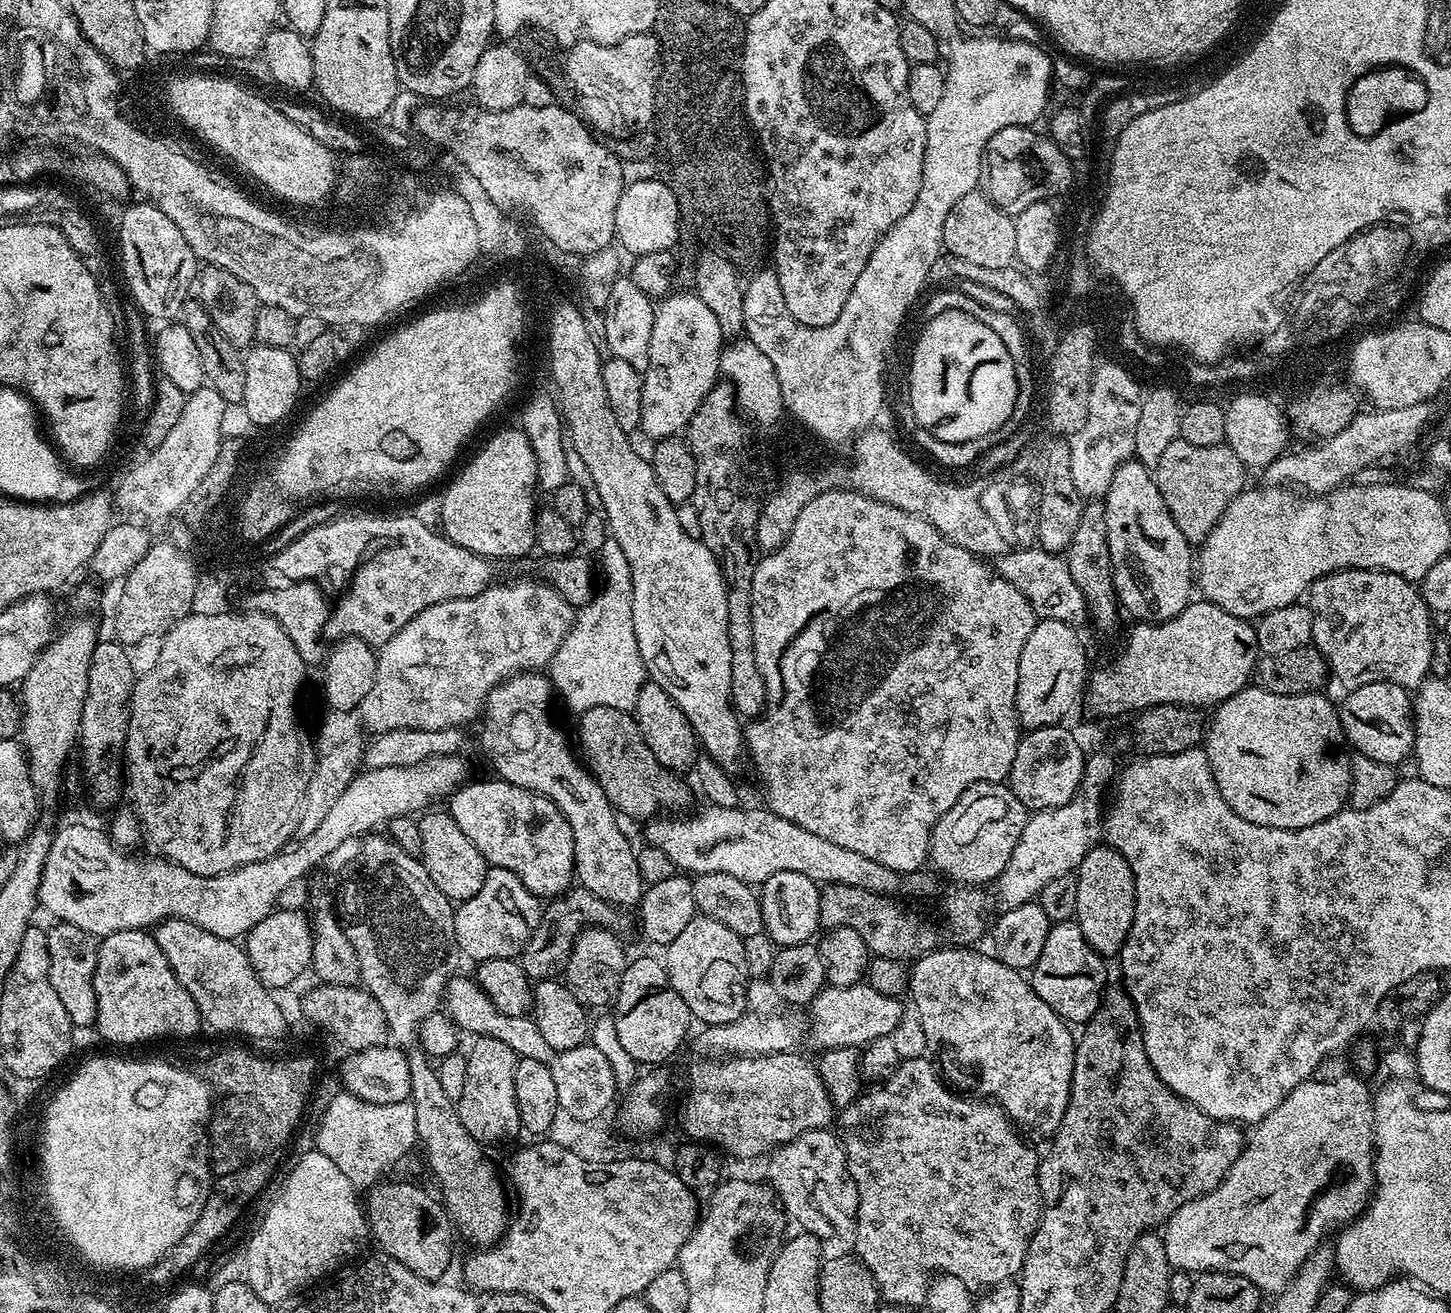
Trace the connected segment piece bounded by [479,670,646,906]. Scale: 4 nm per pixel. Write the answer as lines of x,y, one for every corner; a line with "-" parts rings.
543,671
515,672
501,684
496,684
484,699
482,719
480,724
480,748
488,759
488,764
493,768
499,779
510,782
522,790
537,792
539,796
546,797
566,818
570,830
574,834
574,862
576,863
575,879
579,887
590,890
590,894
598,894
606,902
617,906
624,904
639,905
640,898
646,887
642,874
638,874
637,849
632,848
626,833
620,829
621,821
612,803
591,772
568,749
568,740
564,732
552,721
548,707
554,700
554,689
551,679

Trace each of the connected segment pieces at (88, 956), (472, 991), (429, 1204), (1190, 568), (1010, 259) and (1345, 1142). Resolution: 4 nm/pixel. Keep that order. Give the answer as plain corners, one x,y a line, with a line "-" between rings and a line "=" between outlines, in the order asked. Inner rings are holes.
63,922
53,923
53,928
47,929
48,953
48,981
54,986
54,994
58,994
66,1014
70,1014
70,1022
77,1029
91,1029
96,1022
98,1002
94,994
94,982
92,975
98,962
98,950
100,949
97,937
91,936
86,930
73,924
=
453,975
452,979
448,981
442,993
442,1004
446,1009
446,1015
456,1023
461,1033
473,1032
471,1035
476,1038
481,1036
498,1038
498,1042
506,1042
506,1046
510,1046
510,1050
514,1050
516,1057
522,1060
534,1058
534,1062
542,1062
547,1065
554,1062
557,1056
554,1046
547,1044
546,1037
542,1035
542,1030
538,1030
535,1019
529,1018
527,1015
507,1016
502,1014
494,1006
494,1002
490,1002
488,995
480,989
480,985
471,975
460,975
=
387,1180
377,1182
366,1192
366,1219
371,1239
380,1243
379,1251
383,1255
402,1262
402,1266
414,1270
414,1274
426,1280
443,1281
444,1271
452,1260
452,1236
448,1233
450,1224
442,1215
437,1197
416,1184
=
1135,458
1120,464
1102,503
1112,559
1112,581
1116,587
1119,607
1123,611
1125,608
1133,616
1131,619
1136,622
1161,624
1163,620
1174,618
1194,596
1194,548
1188,543
1182,530
1178,530
1178,522
1174,522
1174,518
1168,512
1149,465
1141,464
=
977,190
966,194
966,198
958,198
954,210
946,214
946,226
942,226
944,239
943,251
957,255
963,261
974,262
975,266
1010,267
1016,260
1014,246
1015,219
1009,213
1003,212
983,191
=
1356,1074
1352,1076
1340,1076
1337,1080
1320,1080
1313,1078
1305,1084
1294,1086
1290,1094
1278,1106
1278,1110
1270,1110
1262,1122
1258,1122
1247,1137
1244,1149
1238,1154
1234,1166
1222,1178
1220,1185
1214,1190
1210,1190
1205,1196
1194,1198
1186,1202
1174,1214
1162,1228
1162,1239
1165,1246
1166,1258
1171,1267
1177,1272
1187,1272
1189,1274
1199,1274
1202,1272
1229,1272
1238,1274
1260,1289
1261,1293
1279,1294
1283,1292
1285,1286
1296,1277
1296,1272
1310,1258
1310,1254
1315,1248
1321,1247
1325,1243
1324,1236
1328,1236
1332,1231
1343,1229
1352,1223
1361,1212
1367,1209
1374,1196
1376,1186
1376,1139
1374,1138
1374,1110
1372,1109
1373,1089
1367,1088
1363,1084
1361,1077

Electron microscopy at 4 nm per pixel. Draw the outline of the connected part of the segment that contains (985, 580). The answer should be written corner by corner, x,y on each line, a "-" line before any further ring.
847,487
822,490
798,514
786,542
781,548
761,555
756,562
754,578
752,579
752,621
754,622
754,654
758,662
758,670
762,670
762,678
766,686
766,698
764,699
764,710
759,716
749,719
743,729
744,747
746,756
752,759
756,772
760,775
760,784
764,787
764,796
768,811
775,816
794,822
802,826
802,830
810,830
810,834
818,834
818,838
826,838
846,850
854,850
866,858
874,858
874,862
882,862
882,866
890,866
890,870
899,872
919,872
925,867
929,859
928,847
934,826
962,798
962,794
971,784
994,784
1005,779
1010,766
1014,762
1016,744
1022,735
1016,718
1016,690
1018,688
1018,662
1022,658
1022,646
1026,646
1026,638
1030,638
1030,630
1034,630
1037,622
1036,611
1030,606
1027,598
1019,592
1006,578
1002,578
991,563
985,562
975,552
966,550
954,542
950,542
939,530
921,516
910,514
901,508
890,506
881,500
875,500
862,493
849,490

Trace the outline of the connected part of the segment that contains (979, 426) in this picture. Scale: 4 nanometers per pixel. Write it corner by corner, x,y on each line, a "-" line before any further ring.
939,312
937,316
931,317
927,323
928,325
921,330
920,337
916,340
916,349
912,352
912,365
908,368
908,395
906,395
906,401
913,410
915,423
919,427
925,428
930,434
934,434
934,438
938,438
943,444
970,442
974,438
982,438
982,434
990,434
994,430
998,430
998,426
1002,426
1002,422
1006,422
1006,418
1012,416
1018,398
1018,390
1020,389
1016,377
1016,367
1010,358
1010,350
1006,350
1006,346
1002,346
1002,338
998,338
998,334
994,334
994,330
990,330
990,326
978,322
978,318
970,318
970,314
965,312

